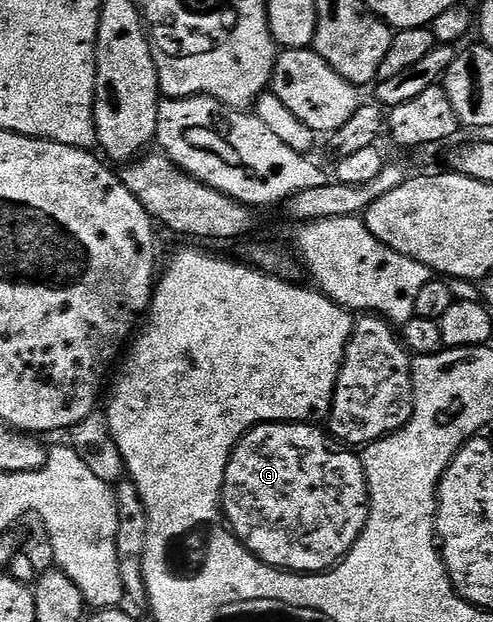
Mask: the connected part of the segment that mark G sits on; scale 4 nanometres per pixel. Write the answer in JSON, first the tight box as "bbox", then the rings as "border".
{"bbox":[222,423,369,567],"border":[[[260,423],[258,427],[251,428],[242,439],[239,440],[239,443],[235,446],[235,452],[231,454],[231,460],[229,465],[225,469],[225,477],[223,478],[223,490],[222,490],[222,512],[225,516],[226,522],[229,524],[231,531],[234,532],[234,535],[239,538],[243,543],[251,543],[251,547],[255,547],[256,551],[259,551],[258,555],[267,555],[267,559],[271,559],[271,563],[291,563],[291,567],[323,567],[323,563],[332,564],[342,560],[347,556],[351,551],[351,546],[357,541],[359,534],[365,529],[367,524],[367,508],[369,506],[369,500],[367,497],[367,478],[363,472],[363,461],[362,458],[354,450],[351,449],[341,449],[343,451],[334,451],[333,448],[327,444],[328,436],[318,431],[317,428],[311,427],[315,425],[308,425],[307,423]]]}

